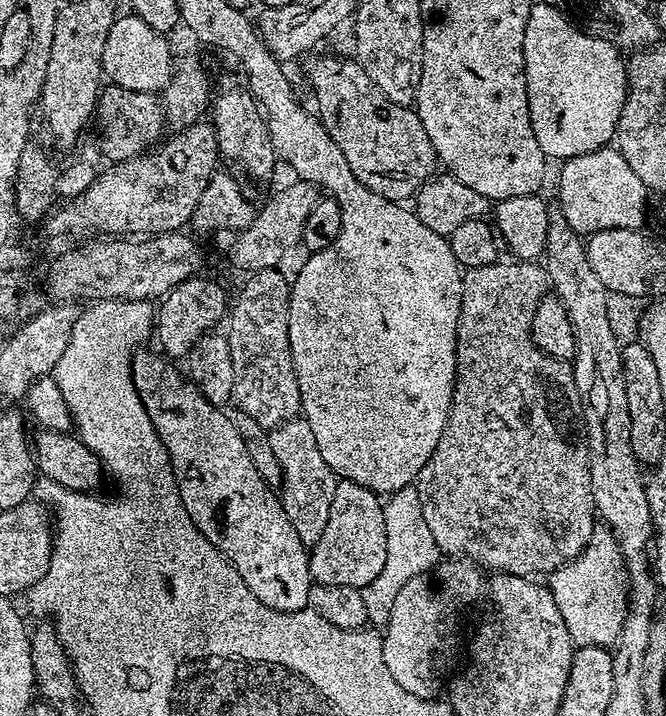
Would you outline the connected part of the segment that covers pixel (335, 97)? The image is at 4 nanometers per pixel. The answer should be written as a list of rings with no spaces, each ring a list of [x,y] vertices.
[[[331,55],[322,57],[312,68],[312,88],[316,91],[315,115],[338,150],[342,150],[342,158],[346,158],[350,170],[354,170],[354,178],[358,178],[368,190],[396,203],[413,199],[421,185],[433,179],[438,172],[436,151],[430,142],[430,134],[426,134],[426,126],[422,126],[418,114],[409,105],[390,102],[390,98],[386,98],[386,94],[370,82],[370,74],[366,74],[355,59]]]

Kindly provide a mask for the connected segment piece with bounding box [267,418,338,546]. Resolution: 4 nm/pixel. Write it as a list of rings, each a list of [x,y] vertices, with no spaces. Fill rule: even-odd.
[[[297,418],[282,422],[267,433],[267,438],[270,450],[274,450],[282,466],[284,482],[278,489],[278,495],[286,510],[286,518],[290,518],[290,526],[294,526],[302,543],[314,545],[318,538],[322,538],[322,530],[330,518],[330,502],[334,498],[338,477],[332,473],[330,466],[326,466],[318,450],[318,442],[314,442],[314,430],[310,430],[308,420]]]

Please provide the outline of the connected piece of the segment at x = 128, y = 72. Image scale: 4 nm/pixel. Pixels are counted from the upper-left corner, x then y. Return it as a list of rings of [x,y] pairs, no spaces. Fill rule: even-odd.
[[[131,14],[117,15],[116,21],[106,34],[106,46],[102,50],[100,66],[103,75],[111,83],[122,86],[126,90],[159,93],[167,86],[174,67],[172,52],[164,40],[167,39],[161,33],[150,30],[150,26],[142,22],[142,18]]]

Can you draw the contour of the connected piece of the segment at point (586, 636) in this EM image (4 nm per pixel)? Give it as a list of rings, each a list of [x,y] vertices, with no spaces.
[[[596,524],[586,550],[576,560],[551,573],[548,587],[577,647],[610,648],[615,645],[627,613],[627,591],[623,560],[616,538],[606,524]]]

